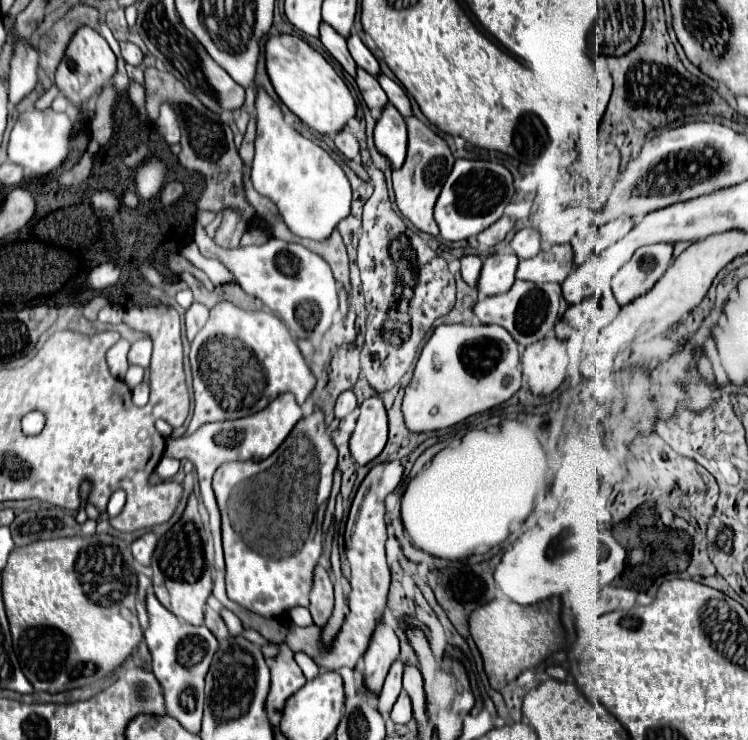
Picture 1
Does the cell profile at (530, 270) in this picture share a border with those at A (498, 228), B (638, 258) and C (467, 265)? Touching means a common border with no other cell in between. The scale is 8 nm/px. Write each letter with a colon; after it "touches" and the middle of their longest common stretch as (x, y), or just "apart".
A: apart
B: apart
C: apart

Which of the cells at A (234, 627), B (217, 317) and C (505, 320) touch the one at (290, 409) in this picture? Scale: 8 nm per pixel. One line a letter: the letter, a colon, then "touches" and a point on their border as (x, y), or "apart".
A: touches (236, 615)
B: touches (249, 415)
C: apart

